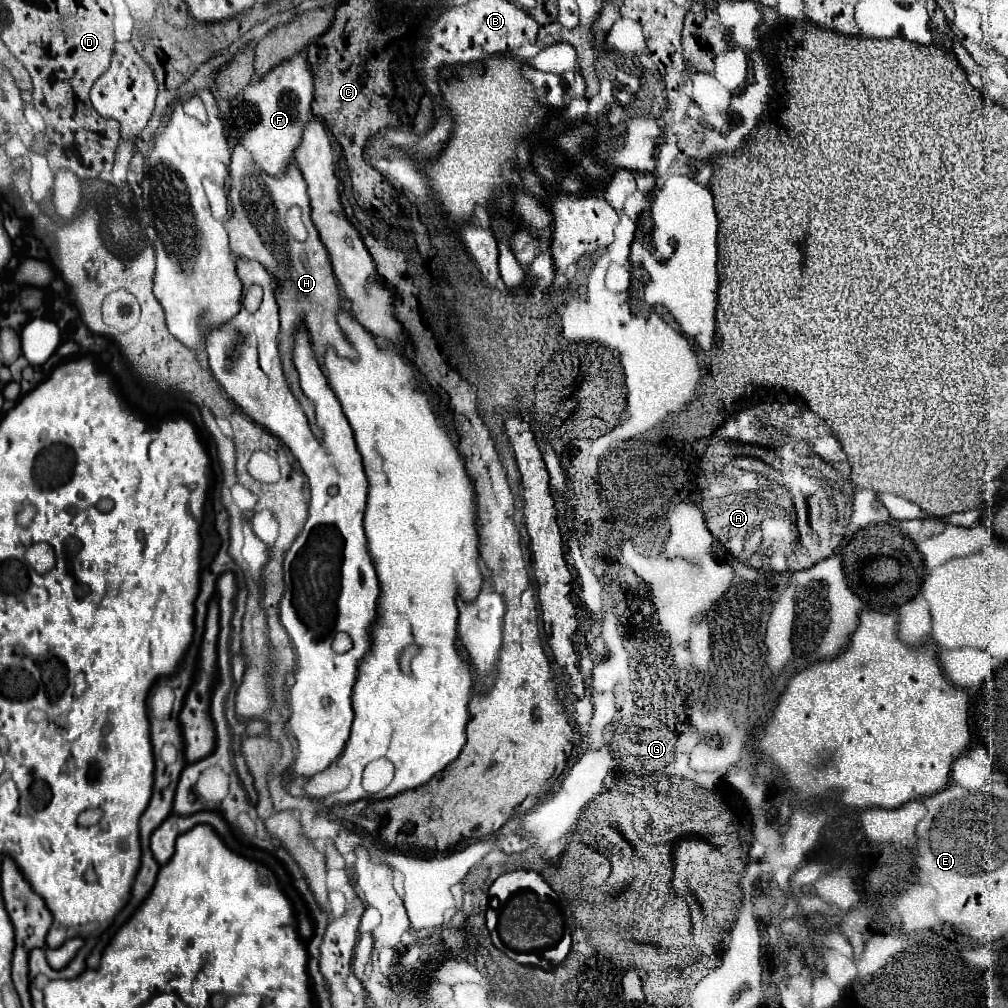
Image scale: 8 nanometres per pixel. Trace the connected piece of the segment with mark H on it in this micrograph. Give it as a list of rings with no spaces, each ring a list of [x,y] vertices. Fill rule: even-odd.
[[[239,142],[231,154],[229,202],[233,206],[233,216],[225,224],[227,224],[227,232],[229,232],[231,252],[241,258],[247,258],[247,260],[261,262],[279,280],[277,304],[279,304],[279,316],[281,316],[281,332],[279,332],[281,366],[283,366],[283,372],[285,372],[285,378],[289,382],[293,396],[299,400],[301,408],[305,410],[305,414],[319,438],[321,434],[315,428],[313,406],[301,394],[301,388],[297,382],[297,370],[293,370],[293,364],[291,364],[293,330],[297,328],[299,320],[303,318],[305,326],[309,330],[313,348],[317,350],[317,358],[323,358],[327,346],[333,346],[337,350],[337,354],[343,358],[355,358],[357,352],[349,346],[349,342],[345,340],[345,336],[335,320],[335,316],[341,308],[341,298],[339,298],[337,282],[335,282],[335,276],[331,270],[329,254],[319,238],[315,224],[311,222],[307,184],[295,162],[289,162],[289,166],[283,170],[281,176],[271,176],[265,170],[257,168],[255,162],[251,160],[251,154],[247,152],[247,148]],[[290,209],[301,216],[307,233],[309,230],[305,240],[296,239],[287,230],[285,218]]]

